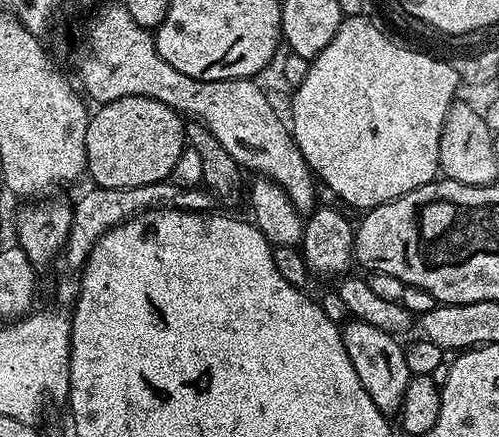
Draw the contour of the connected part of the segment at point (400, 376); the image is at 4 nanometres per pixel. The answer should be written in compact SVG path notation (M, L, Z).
M358 320L348 321L342 331L345 352L349 352L349 360L353 360L357 376L361 376L361 388L369 392L369 400L373 400L383 414L398 415L403 408L405 388L413 377L409 372L409 364L405 364L405 349L400 339L396 335L386 334L381 328L375 328L373 324Z

